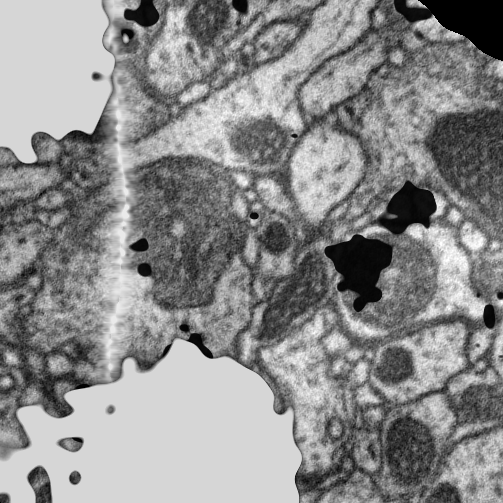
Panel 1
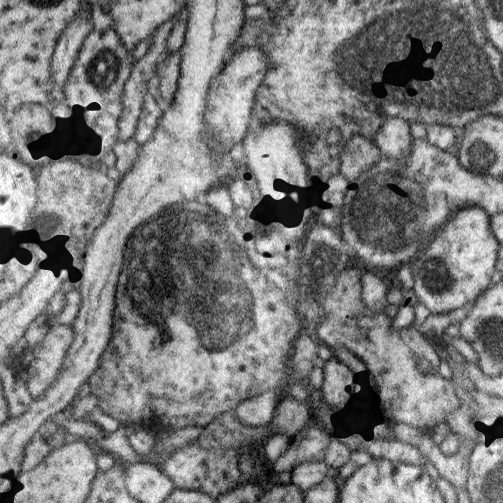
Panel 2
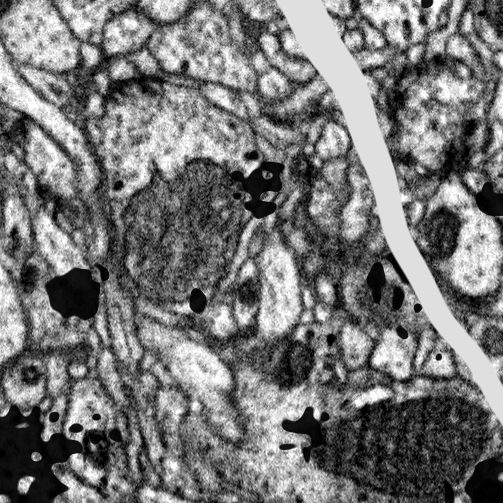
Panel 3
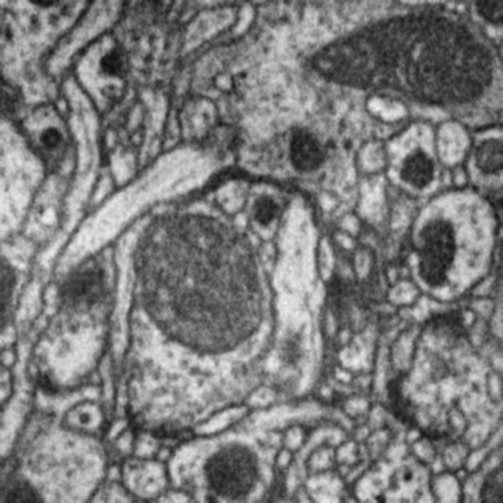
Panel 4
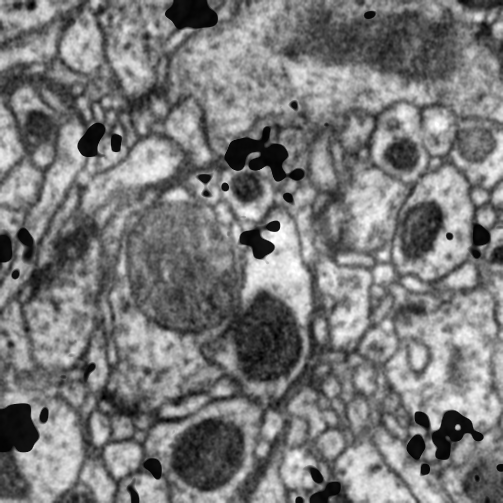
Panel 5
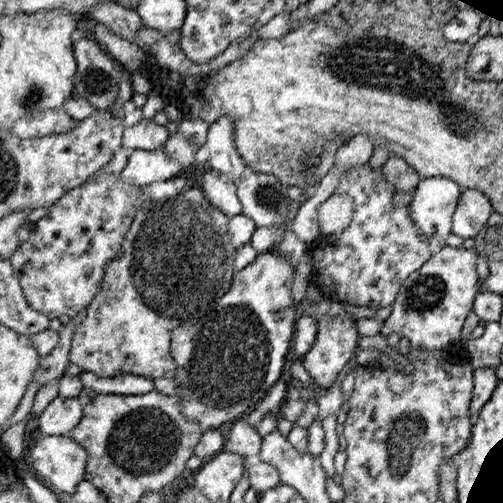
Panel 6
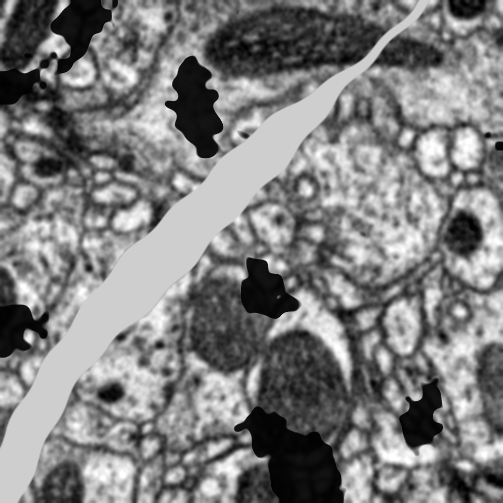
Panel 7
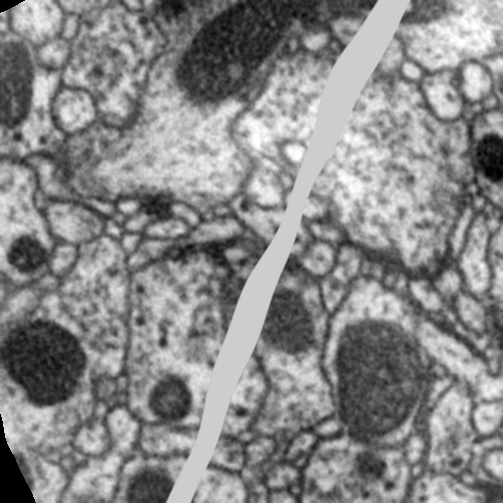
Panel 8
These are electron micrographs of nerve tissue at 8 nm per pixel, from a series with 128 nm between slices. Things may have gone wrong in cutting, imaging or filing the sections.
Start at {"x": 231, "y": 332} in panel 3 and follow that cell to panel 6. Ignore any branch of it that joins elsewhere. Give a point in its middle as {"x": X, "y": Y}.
{"x": 216, "y": 188}

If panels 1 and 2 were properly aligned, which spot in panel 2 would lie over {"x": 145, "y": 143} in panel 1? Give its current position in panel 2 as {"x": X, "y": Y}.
{"x": 108, "y": 220}

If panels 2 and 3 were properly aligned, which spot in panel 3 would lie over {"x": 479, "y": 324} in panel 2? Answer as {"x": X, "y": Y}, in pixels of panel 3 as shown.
{"x": 486, "y": 172}

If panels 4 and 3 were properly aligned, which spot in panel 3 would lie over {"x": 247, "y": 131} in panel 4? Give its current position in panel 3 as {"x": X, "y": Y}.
{"x": 234, "y": 380}

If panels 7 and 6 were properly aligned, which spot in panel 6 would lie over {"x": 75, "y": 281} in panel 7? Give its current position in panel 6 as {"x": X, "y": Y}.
{"x": 81, "y": 201}

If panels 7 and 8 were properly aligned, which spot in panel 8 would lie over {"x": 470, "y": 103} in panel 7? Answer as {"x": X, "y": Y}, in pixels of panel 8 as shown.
{"x": 456, "y": 39}

